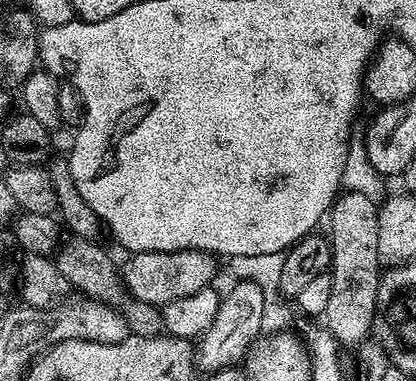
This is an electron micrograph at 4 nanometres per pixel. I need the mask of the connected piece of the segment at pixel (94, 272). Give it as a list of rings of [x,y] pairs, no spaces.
[[[75,237],[62,244],[58,253],[54,256],[57,270],[61,271],[65,279],[68,280],[70,288],[77,291],[80,289],[84,298],[100,301],[102,305],[109,305],[113,309],[118,309],[125,319],[128,330],[136,337],[157,337],[164,332],[165,318],[156,306],[146,300],[134,301],[127,292],[128,286],[125,284],[120,266],[115,265],[115,261],[99,246],[95,241],[86,241],[83,237]]]

